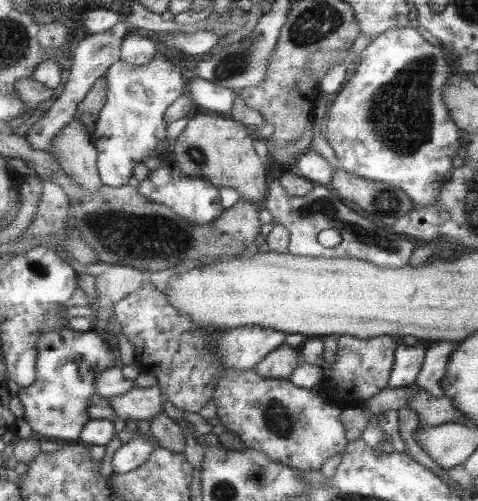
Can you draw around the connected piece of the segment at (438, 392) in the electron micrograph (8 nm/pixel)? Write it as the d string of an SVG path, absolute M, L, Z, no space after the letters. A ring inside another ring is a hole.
M449 341L435 342L435 346L429 347L424 353L423 363L413 382L415 386L419 386L419 390L423 390L431 397L443 397L443 390L439 382L445 373L447 359L453 353L454 344L455 342L449 344Z

